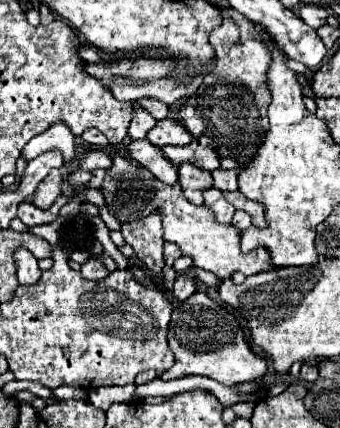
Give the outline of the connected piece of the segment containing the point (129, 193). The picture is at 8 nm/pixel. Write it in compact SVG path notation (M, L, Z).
M120 152L110 154L110 158L112 158L112 166L106 170L104 182L100 184L98 190L102 192L110 214L116 216L122 224L158 212L164 228L162 238L166 242L178 244L182 254L194 260L194 266L214 272L220 280L228 278L232 272L242 272L244 276L250 276L270 270L266 250L254 250L250 254L242 254L242 250L238 250L240 232L234 230L234 226L218 226L218 222L210 218L210 210L206 210L206 206L190 204L182 196L180 184L166 186L158 178L154 178L154 174L150 174L150 170L146 170L142 164L134 162L128 156L122 156Z

